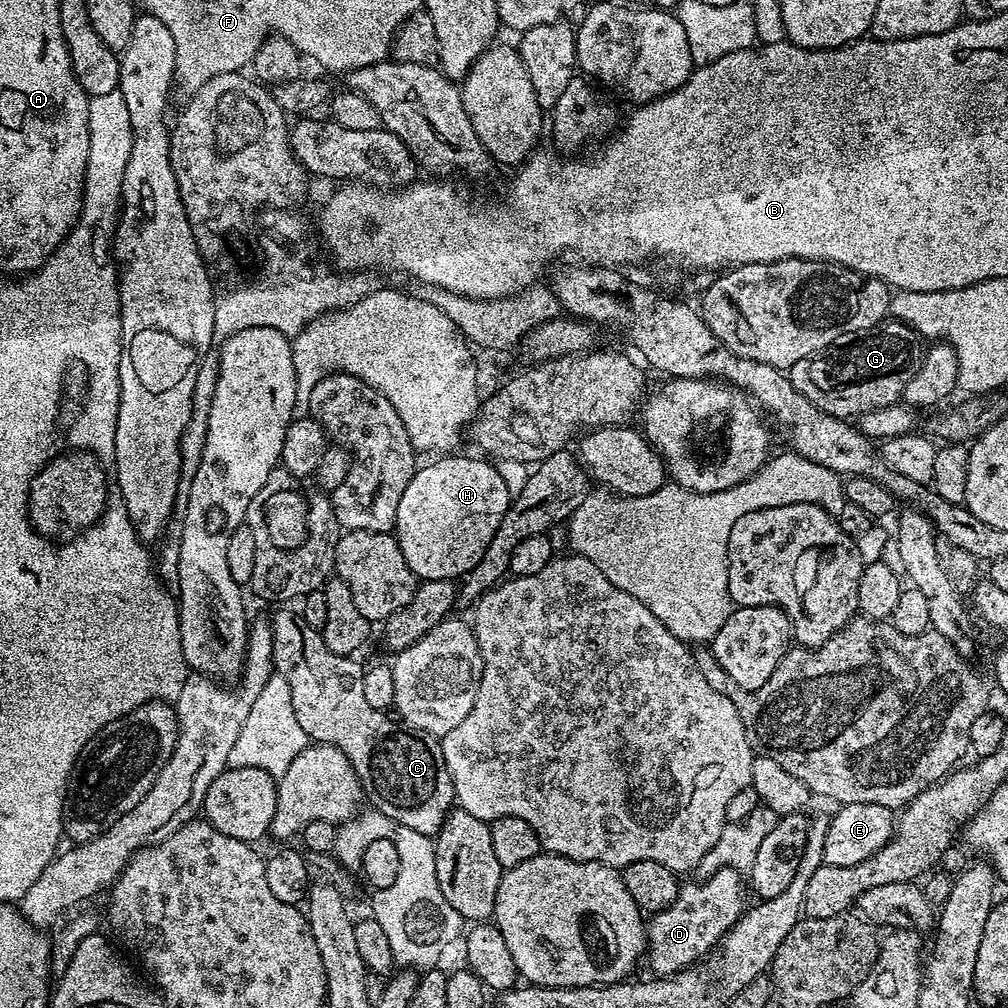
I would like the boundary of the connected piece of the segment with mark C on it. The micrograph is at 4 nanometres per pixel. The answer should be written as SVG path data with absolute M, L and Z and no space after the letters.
M288 606L281 608L284 608L281 612L270 616L274 638L272 667L275 675L286 678L286 683L290 685L290 702L294 702L294 715L302 725L302 730L306 730L309 741L338 746L338 750L342 750L342 754L350 758L350 766L354 766L360 787L364 789L364 800L372 803L369 805L375 811L381 812L388 820L410 826L410 830L418 830L418 834L435 837L448 813L452 811L456 799L440 740L401 726L385 710L374 710L374 706L370 706L370 702L366 702L366 697L362 694L364 668L359 664L359 659L336 656L334 650L326 646L321 629L311 628L299 611L291 612L288 609L291 607Z

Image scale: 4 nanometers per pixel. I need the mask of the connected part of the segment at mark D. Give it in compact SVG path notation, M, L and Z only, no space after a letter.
M732 868L720 869L708 879L693 879L693 884L681 883L678 898L670 902L666 910L655 913L646 924L646 960L652 963L652 968L657 977L672 976L681 972L688 965L695 965L704 955L703 952L719 944L726 933L735 926L740 916L746 911L744 904L744 890L746 880L739 871Z

